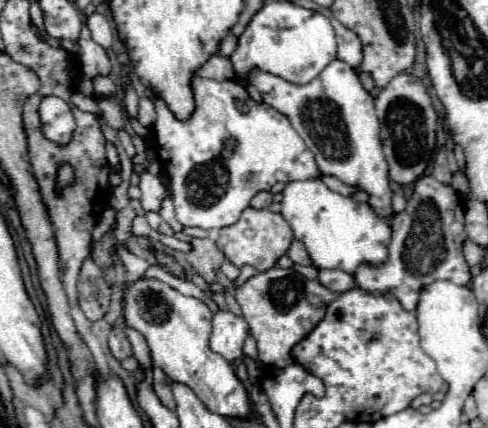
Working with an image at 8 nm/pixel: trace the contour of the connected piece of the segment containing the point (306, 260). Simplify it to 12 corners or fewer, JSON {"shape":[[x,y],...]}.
{"shape":[[300,241],[290,245],[286,255],[298,265],[312,265]]}

